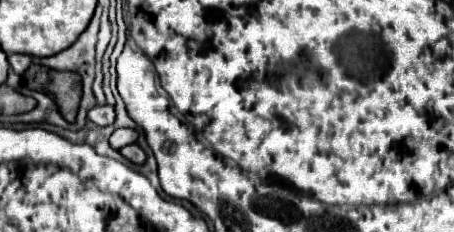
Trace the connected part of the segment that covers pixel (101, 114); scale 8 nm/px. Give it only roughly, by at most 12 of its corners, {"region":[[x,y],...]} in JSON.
{"region":[[94,106],[88,118],[98,126],[114,124],[114,106]]}

